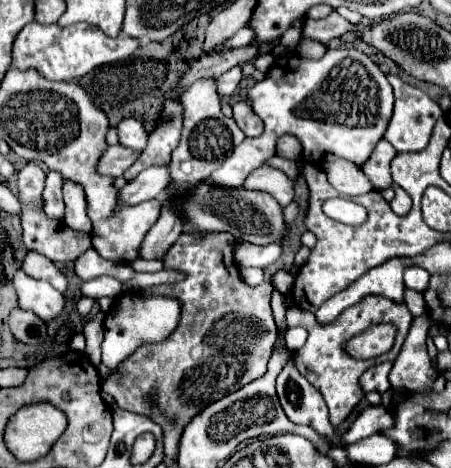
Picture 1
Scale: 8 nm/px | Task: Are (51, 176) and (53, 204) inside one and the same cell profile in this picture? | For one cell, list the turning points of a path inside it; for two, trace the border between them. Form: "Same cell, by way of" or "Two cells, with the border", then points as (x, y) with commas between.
Same cell, by way of (51, 197)

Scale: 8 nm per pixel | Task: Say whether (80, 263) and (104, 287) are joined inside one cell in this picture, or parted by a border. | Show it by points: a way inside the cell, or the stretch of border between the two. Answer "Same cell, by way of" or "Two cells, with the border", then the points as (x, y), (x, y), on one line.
Two cells, with the border (82, 282), (88, 282), (103, 276), (108, 276), (117, 279), (122, 283)

